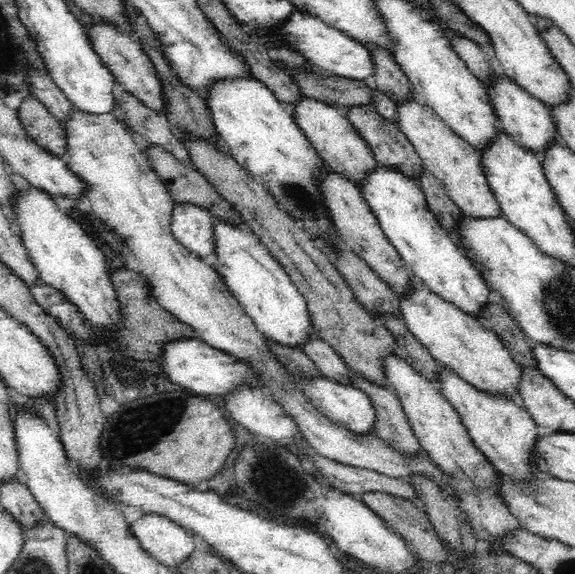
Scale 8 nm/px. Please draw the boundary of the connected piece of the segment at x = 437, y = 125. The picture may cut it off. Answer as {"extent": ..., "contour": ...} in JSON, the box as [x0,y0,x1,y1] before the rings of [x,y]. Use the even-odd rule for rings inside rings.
{"extent":[374,89,501,220],"contour":[[[379,89],[374,91],[374,106],[386,120],[397,124],[407,135],[407,140],[413,144],[421,158],[424,171],[441,182],[465,217],[472,220],[498,218],[501,215],[500,203],[496,200],[482,168],[482,155],[475,152],[430,107],[415,100],[397,104]]]}

